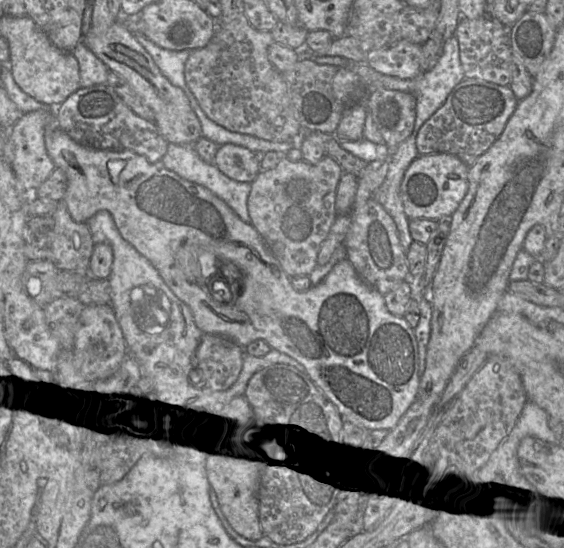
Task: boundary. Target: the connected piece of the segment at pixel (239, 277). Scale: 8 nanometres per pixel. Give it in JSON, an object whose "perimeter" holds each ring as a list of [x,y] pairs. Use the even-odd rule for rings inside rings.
{"perimeter":[[[56,122],[47,125],[44,140],[47,152],[55,164],[55,169],[62,170],[66,176],[67,186],[62,204],[71,217],[78,223],[87,224],[88,220],[99,211],[108,211],[112,215],[121,236],[157,269],[170,290],[189,307],[196,326],[204,334],[214,334],[225,337],[242,348],[245,348],[256,340],[262,340],[265,341],[271,349],[295,359],[302,366],[312,382],[336,407],[343,422],[347,422],[359,428],[363,436],[384,436],[385,433],[395,427],[399,419],[416,400],[419,385],[419,353],[414,329],[403,317],[394,316],[388,311],[384,295],[362,280],[347,258],[340,261],[321,283],[305,292],[298,292],[294,290],[291,285],[291,277],[283,270],[280,262],[270,252],[266,243],[252,224],[242,221],[222,199],[207,188],[183,179],[178,174],[168,170],[161,162],[152,163],[146,157],[130,150],[96,150],[81,145],[70,138]],[[226,280],[231,284],[232,292],[223,288]]]}

